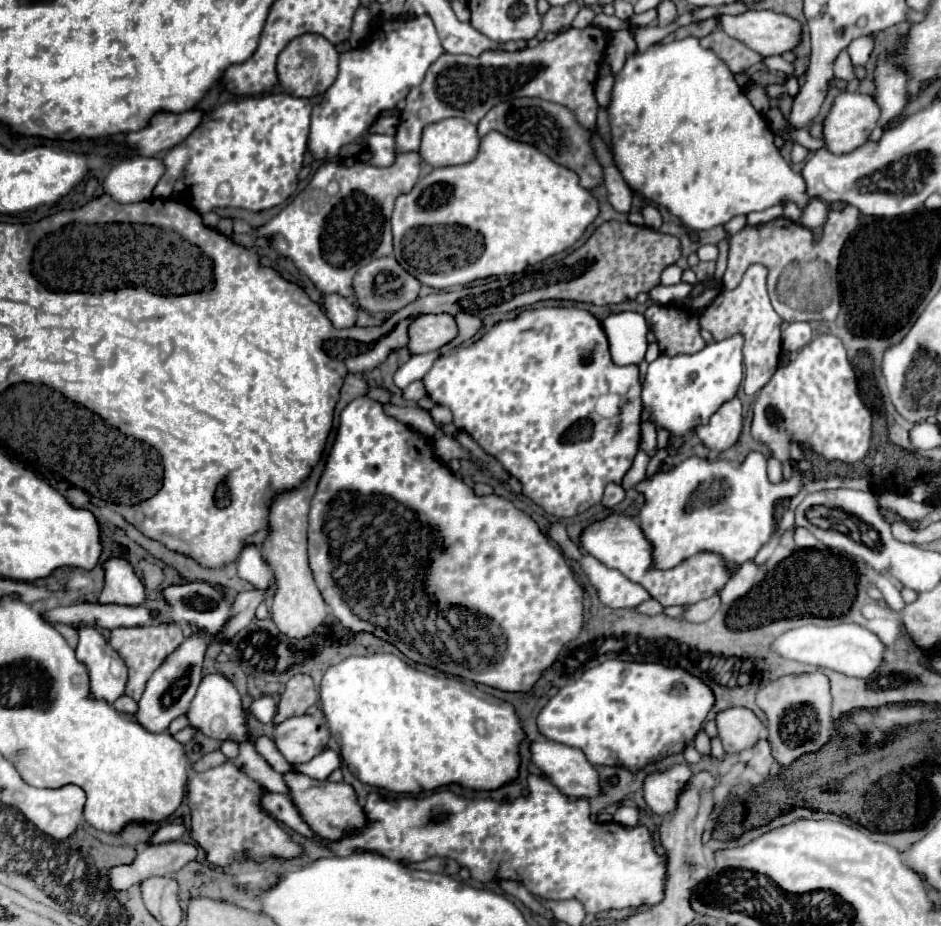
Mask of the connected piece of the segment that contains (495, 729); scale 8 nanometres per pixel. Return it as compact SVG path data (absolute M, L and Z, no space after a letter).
M374 653L374 655L356 655L356 657L346 657L344 661L332 665L326 669L326 673L322 675L322 683L320 683L320 703L322 703L322 711L326 715L326 721L330 725L332 737L336 739L336 743L340 745L340 755L346 761L348 769L362 781L374 787L384 787L388 791L394 793L420 793L420 791L430 791L442 785L450 785L450 783L462 783L464 787L470 789L498 789L504 783L508 783L510 779L518 777L518 743L524 737L524 731L520 729L518 717L514 713L514 707L490 693L482 693L475 683L469 682L460 677L439 672L437 675L420 671L412 665L408 665L406 661L402 661L400 657L392 655L392 653Z

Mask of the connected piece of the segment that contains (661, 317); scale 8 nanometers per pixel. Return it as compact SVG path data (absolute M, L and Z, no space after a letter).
M650 305L644 313L648 327L652 329L652 333L656 335L658 343L660 343L660 351L666 355L678 355L678 353L696 353L700 351L706 341L700 335L700 325L698 325L698 317L690 311L684 311L680 307L674 305Z

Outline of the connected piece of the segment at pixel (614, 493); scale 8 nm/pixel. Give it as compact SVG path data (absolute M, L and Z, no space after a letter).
M608 483L608 485L606 485L606 491L604 491L604 497L602 497L602 505L614 507L614 505L618 505L622 499L624 499L624 489L620 489L618 483Z

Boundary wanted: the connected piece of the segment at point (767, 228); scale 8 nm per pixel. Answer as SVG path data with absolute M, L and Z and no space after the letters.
M852 205L844 207L844 211L832 211L828 215L828 221L824 223L822 227L822 233L814 237L814 233L808 229L808 227L800 227L800 225L794 225L794 223L788 223L786 219L776 219L776 221L770 221L770 223L764 223L764 225L758 225L758 227L746 227L742 229L740 233L736 233L732 239L730 239L730 253L728 253L728 269L724 273L724 283L722 283L722 289L734 289L744 271L752 265L752 263L760 263L760 265L766 265L768 267L768 283L770 283L770 291L772 291L772 305L776 309L776 313L784 319L784 321L794 321L796 315L792 307L784 305L782 301L778 301L776 297L776 283L778 283L778 277L782 273L782 269L792 263L792 261L812 261L812 259L820 259L820 261L826 261L830 267L838 267L838 261L840 261L840 253L842 253L842 247L844 243L848 241L848 237L856 231L858 227L858 221L860 221L860 211Z

